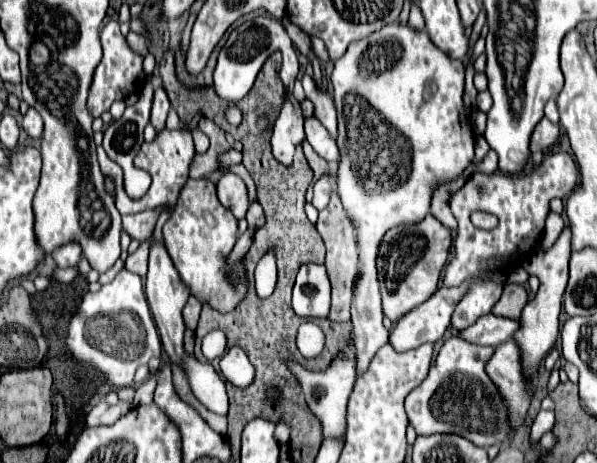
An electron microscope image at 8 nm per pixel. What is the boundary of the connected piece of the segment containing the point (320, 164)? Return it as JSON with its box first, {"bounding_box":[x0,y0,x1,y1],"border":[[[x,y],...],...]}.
{"bounding_box":[303,141,331,182],"border":[[[303,141],[303,152],[314,172],[313,182],[316,182],[325,174],[331,173],[331,168],[327,161],[321,158],[307,141]]]}

